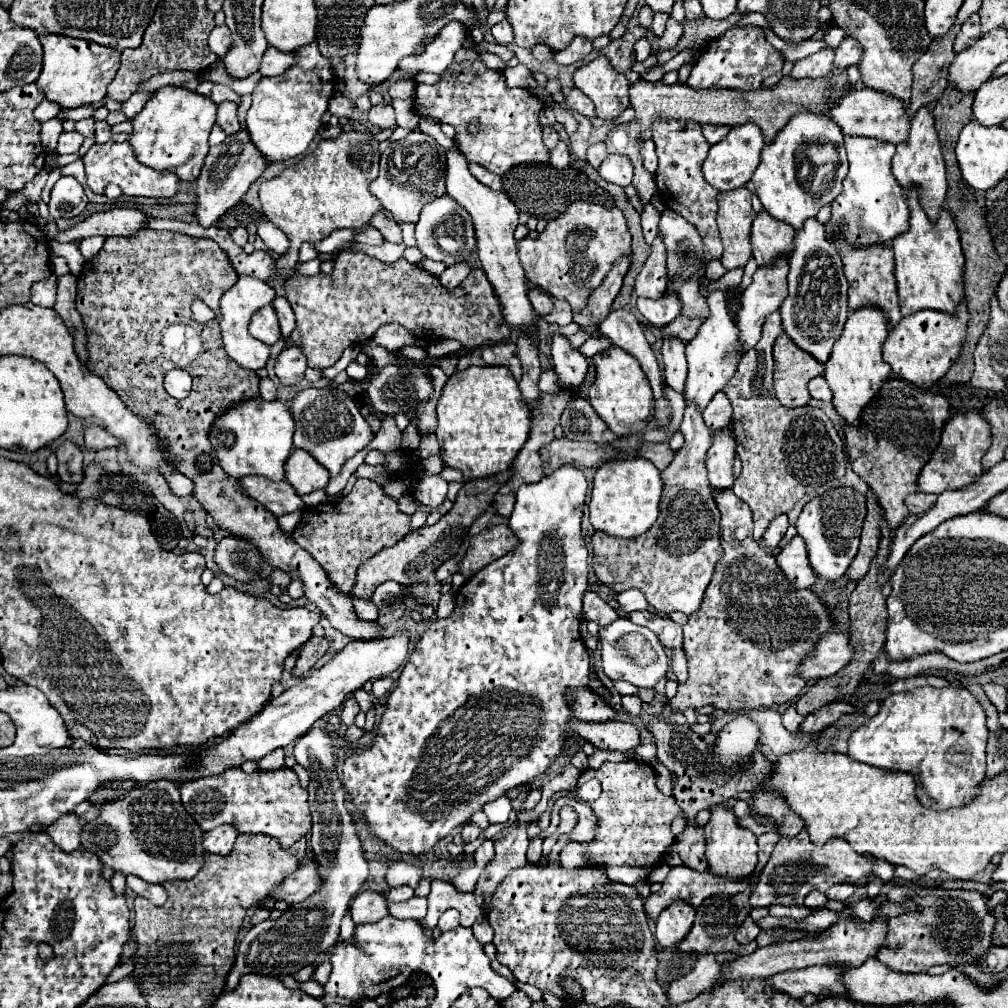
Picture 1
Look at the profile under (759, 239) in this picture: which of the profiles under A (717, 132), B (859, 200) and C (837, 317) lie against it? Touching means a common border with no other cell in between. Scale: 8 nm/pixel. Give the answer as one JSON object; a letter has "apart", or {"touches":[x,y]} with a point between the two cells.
{"A":"apart","B":"apart","C":{"touches":[794,244]}}

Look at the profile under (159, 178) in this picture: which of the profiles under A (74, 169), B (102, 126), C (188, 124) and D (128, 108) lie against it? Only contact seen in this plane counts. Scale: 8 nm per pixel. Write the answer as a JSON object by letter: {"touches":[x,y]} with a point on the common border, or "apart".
{"A":{"touches":[84,170]},"B":{"touches":[103,142]},"C":{"touches":[149,166]},"D":"apart"}

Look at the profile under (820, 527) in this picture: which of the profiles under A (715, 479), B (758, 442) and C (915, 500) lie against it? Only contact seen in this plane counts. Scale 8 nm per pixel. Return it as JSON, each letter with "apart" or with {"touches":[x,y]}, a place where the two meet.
{"A":"apart","B":{"touches":[829,488]},"C":"apart"}

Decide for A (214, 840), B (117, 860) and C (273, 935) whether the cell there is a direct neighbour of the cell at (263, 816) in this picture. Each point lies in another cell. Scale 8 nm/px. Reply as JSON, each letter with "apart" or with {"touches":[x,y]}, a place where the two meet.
{"A":{"touches":[222,825]},"B":{"touches":[187,811]},"C":{"touches":[309,809]}}

